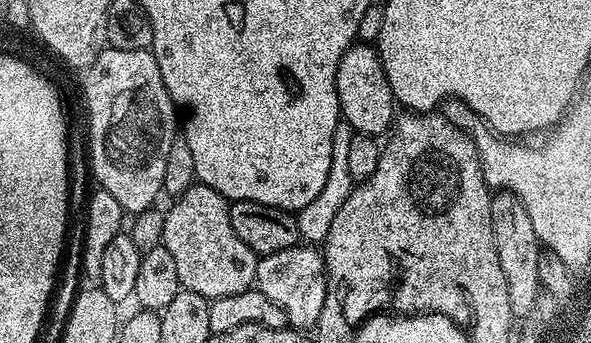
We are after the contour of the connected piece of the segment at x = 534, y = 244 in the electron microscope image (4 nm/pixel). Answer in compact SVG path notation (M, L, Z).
M501 190L492 195L492 228L496 252L502 265L502 273L506 277L506 285L510 293L510 305L513 310L535 310L536 298L541 295L538 259L542 248L539 237L534 233L534 225L522 205L522 201L511 191Z

